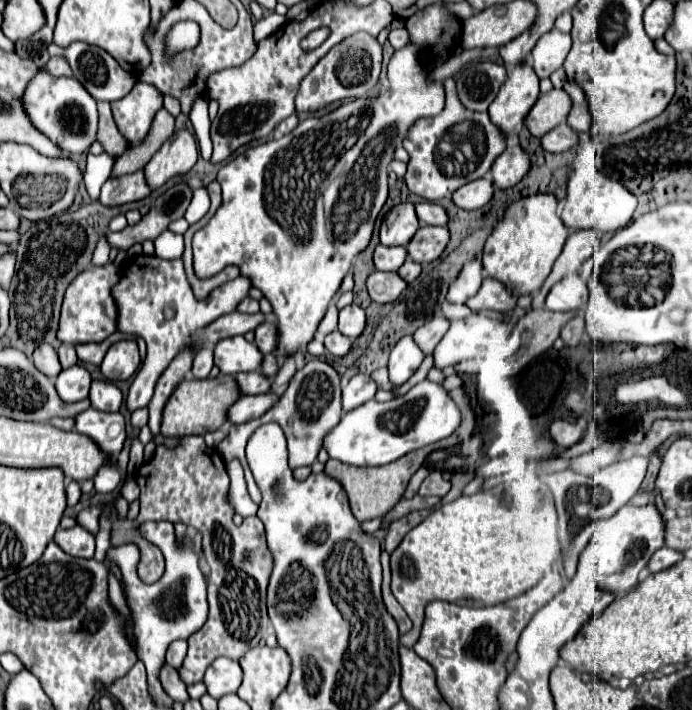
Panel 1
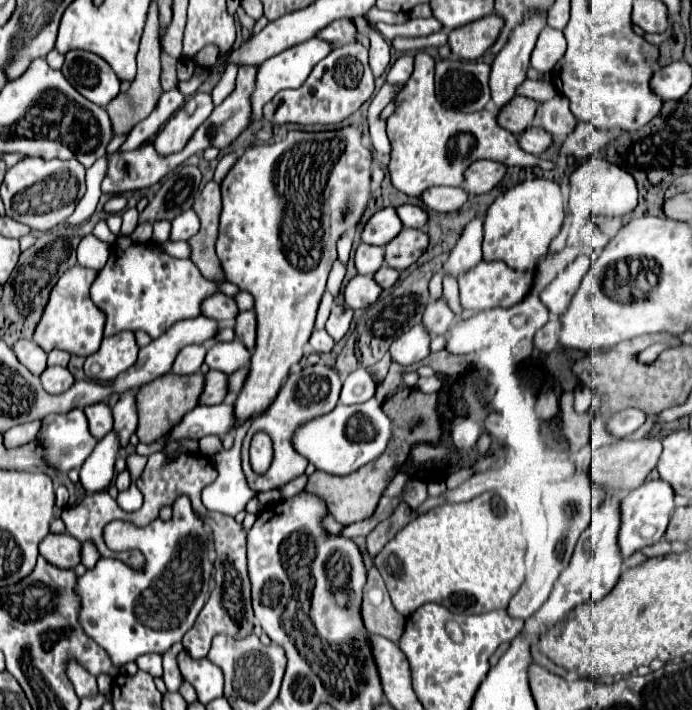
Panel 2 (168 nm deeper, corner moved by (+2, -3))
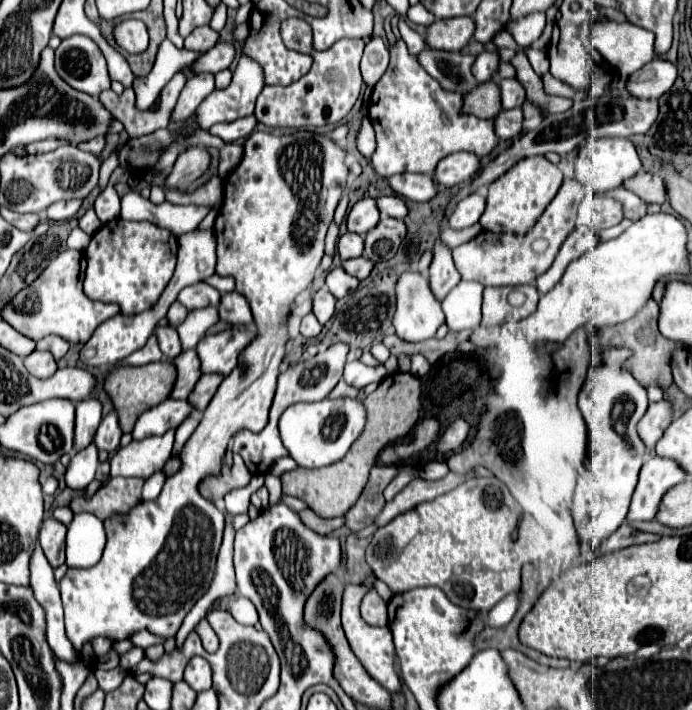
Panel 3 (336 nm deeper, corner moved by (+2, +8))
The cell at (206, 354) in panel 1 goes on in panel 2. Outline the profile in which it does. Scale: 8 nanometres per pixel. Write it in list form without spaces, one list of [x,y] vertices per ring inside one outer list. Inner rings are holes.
[[[187,346],[179,352],[175,364],[173,364],[173,372],[175,374],[193,374],[201,368],[201,364],[205,362],[205,352],[207,348],[205,346]]]

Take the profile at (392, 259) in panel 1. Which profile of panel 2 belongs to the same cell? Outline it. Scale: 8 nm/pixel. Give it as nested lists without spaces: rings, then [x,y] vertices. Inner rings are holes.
[[[359,244],[357,252],[355,252],[355,264],[359,274],[369,274],[373,276],[373,272],[377,272],[377,268],[383,266],[383,248],[379,246],[369,246],[369,244]]]

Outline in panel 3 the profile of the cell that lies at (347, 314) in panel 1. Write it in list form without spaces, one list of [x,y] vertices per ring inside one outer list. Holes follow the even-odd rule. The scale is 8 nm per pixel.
[[[321,287],[313,295],[313,315],[317,321],[327,323],[335,313],[335,297],[327,291],[327,287]]]

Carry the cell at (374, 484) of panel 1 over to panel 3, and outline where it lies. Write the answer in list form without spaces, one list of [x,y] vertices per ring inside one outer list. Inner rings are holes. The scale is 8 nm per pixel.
[[[391,373],[389,377],[385,377],[381,385],[365,397],[367,423],[365,429],[361,431],[361,437],[357,437],[357,441],[351,445],[349,453],[341,461],[321,469],[293,469],[283,473],[281,475],[283,493],[305,501],[307,507],[323,519],[343,517],[359,499],[379,451],[393,443],[395,439],[405,437],[415,427],[421,409],[419,393],[421,393],[419,379],[411,373]]]

